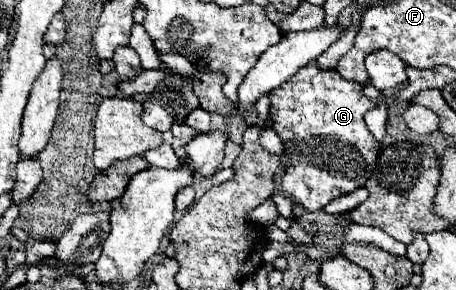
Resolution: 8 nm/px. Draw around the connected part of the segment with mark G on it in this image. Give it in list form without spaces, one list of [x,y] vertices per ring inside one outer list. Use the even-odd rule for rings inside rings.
[[[312,61],[270,95],[270,111],[274,115],[272,127],[284,141],[286,173],[282,179],[282,191],[292,199],[294,205],[300,205],[304,211],[320,211],[332,199],[364,187],[376,167],[380,143],[374,139],[364,123],[364,113],[374,109],[376,103],[362,91],[364,85],[350,83],[348,79],[342,79],[336,69],[320,69],[318,63]]]

